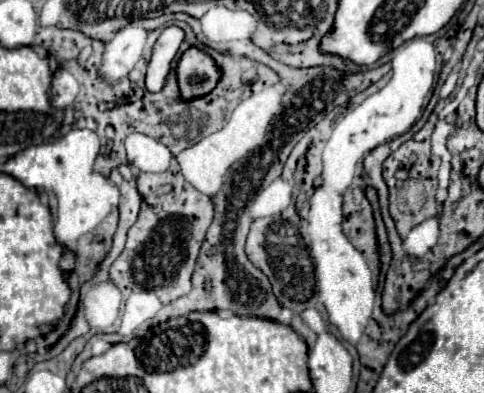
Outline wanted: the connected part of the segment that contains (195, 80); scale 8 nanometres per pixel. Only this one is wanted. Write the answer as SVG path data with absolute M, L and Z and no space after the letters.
M188 48L178 62L178 84L184 100L208 94L220 78L212 58L200 48Z

